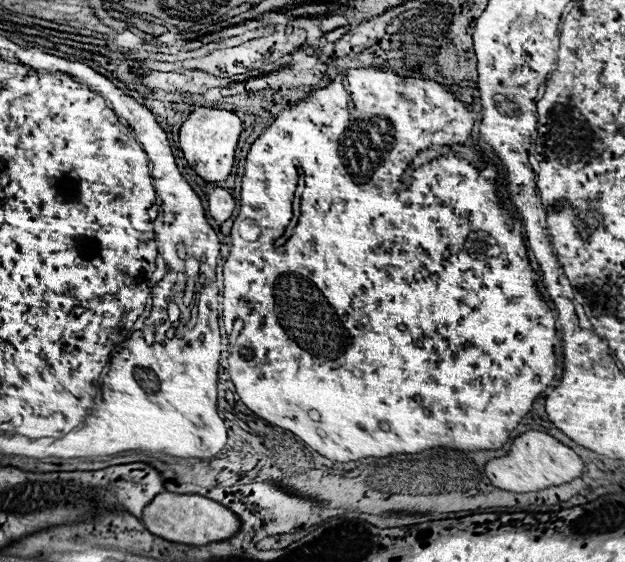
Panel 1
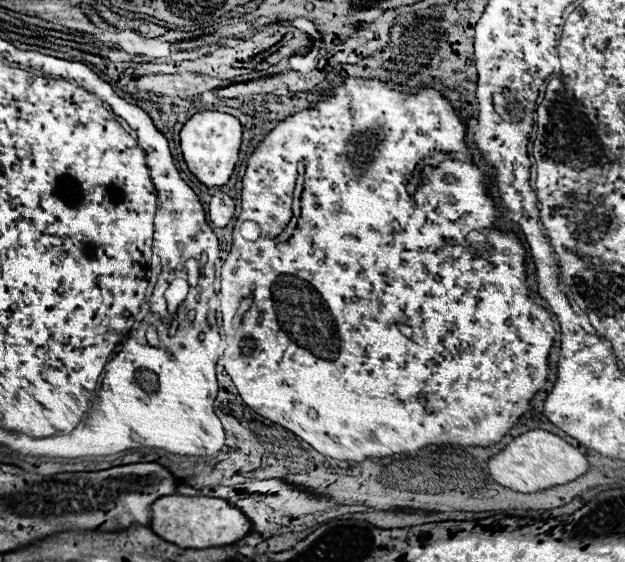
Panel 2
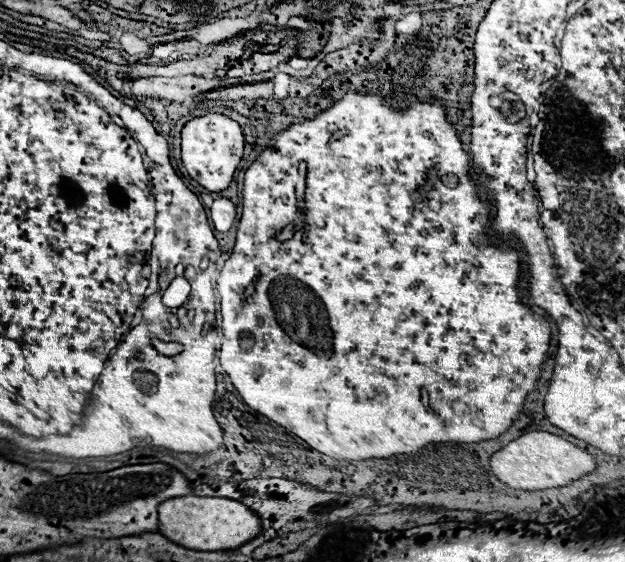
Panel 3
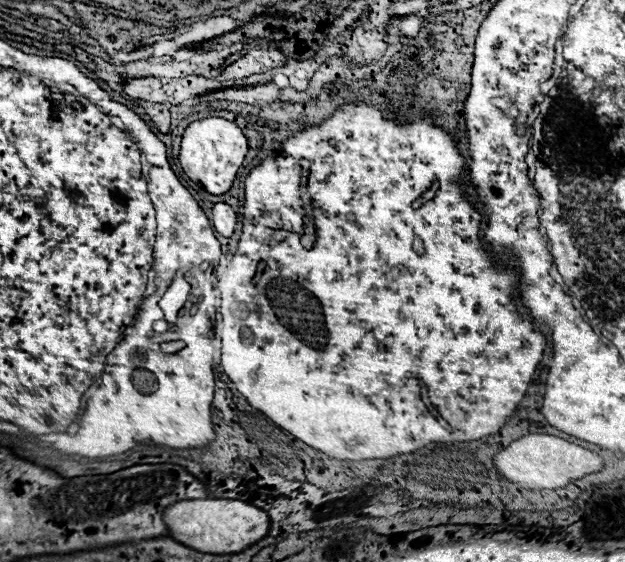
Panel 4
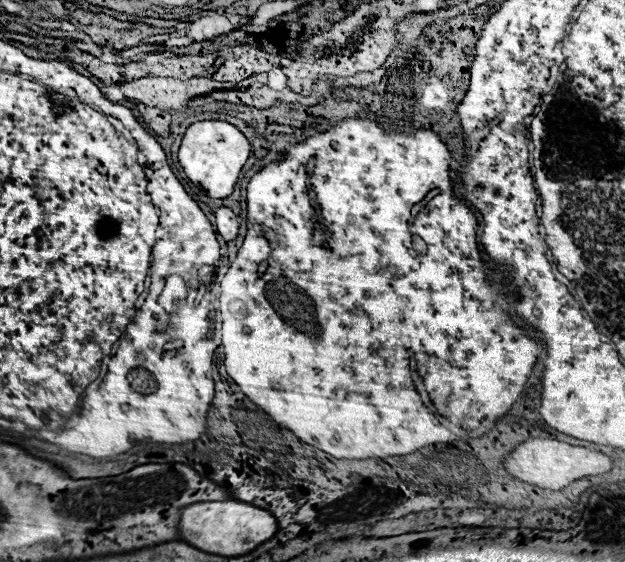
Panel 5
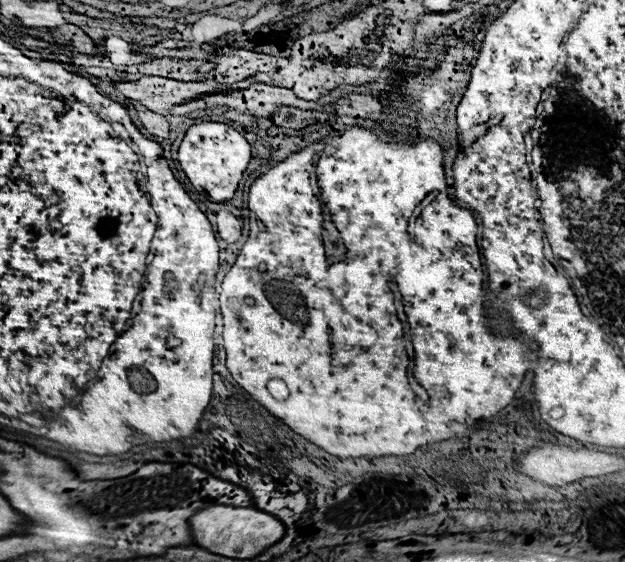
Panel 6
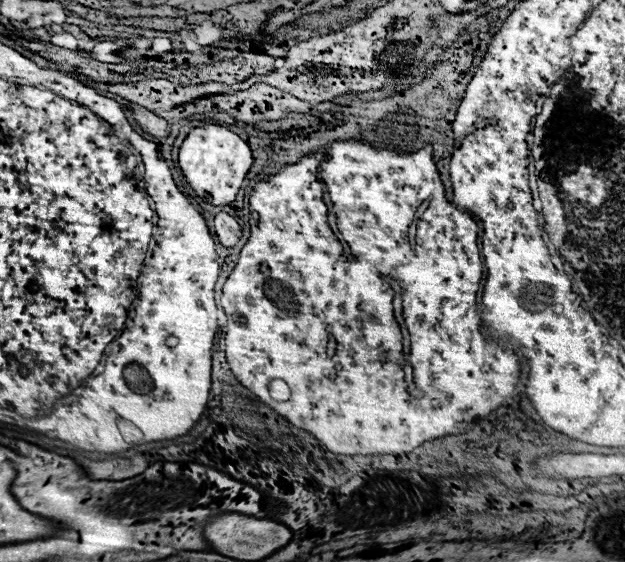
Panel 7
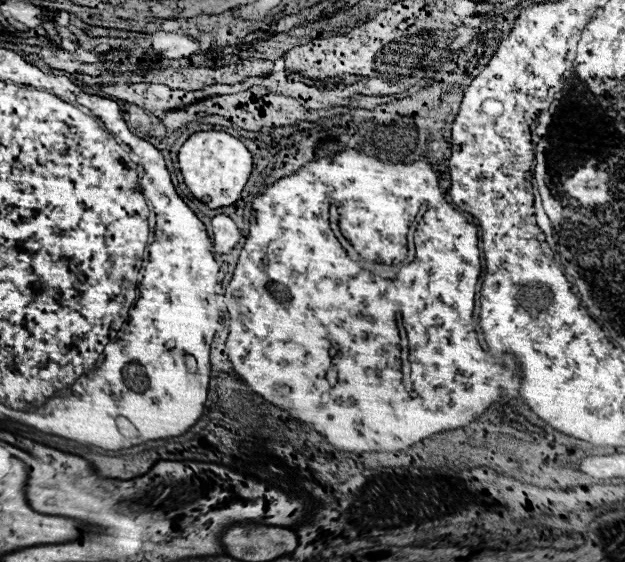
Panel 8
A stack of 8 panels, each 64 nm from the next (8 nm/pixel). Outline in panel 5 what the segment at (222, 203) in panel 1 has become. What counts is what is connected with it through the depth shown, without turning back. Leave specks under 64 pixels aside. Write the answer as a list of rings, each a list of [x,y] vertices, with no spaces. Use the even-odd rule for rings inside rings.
[[[226,206],[216,208],[214,214],[216,214],[216,230],[218,230],[218,234],[224,240],[234,240],[238,236],[238,226],[240,226],[238,216]]]

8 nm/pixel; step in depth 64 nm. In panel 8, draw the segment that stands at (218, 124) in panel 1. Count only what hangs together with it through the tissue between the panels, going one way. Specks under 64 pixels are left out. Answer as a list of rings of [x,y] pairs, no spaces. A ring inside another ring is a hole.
[[[222,130],[194,132],[184,142],[178,160],[186,186],[190,188],[194,198],[208,204],[210,208],[234,204],[240,198],[240,192],[252,170],[252,154],[248,152],[248,148],[238,138]]]

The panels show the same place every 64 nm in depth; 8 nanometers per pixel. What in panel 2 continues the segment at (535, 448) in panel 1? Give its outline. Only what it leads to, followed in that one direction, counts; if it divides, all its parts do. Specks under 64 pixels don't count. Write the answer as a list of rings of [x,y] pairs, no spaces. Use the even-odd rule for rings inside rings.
[[[530,430],[512,440],[500,454],[488,460],[490,476],[504,488],[514,492],[538,492],[552,486],[560,486],[580,478],[588,470],[586,456],[566,444],[562,438],[546,432],[546,430]]]

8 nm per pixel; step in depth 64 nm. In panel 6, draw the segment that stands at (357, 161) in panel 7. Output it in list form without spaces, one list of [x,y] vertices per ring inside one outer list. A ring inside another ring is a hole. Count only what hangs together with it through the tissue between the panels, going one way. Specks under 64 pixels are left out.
[[[350,126],[340,136],[326,136],[318,142],[312,142],[310,146],[294,152],[286,160],[278,162],[274,168],[270,168],[266,174],[258,176],[248,192],[248,208],[250,208],[250,236],[240,250],[234,266],[226,274],[222,282],[222,294],[218,300],[212,300],[212,306],[217,311],[215,317],[215,330],[213,334],[214,358],[212,370],[218,354],[222,354],[224,362],[224,348],[226,348],[226,368],[230,370],[232,378],[258,402],[262,404],[272,416],[282,420],[286,426],[290,426],[296,434],[304,436],[308,442],[320,446],[332,456],[338,458],[364,458],[364,456],[388,456],[388,454],[412,454],[424,444],[440,442],[454,438],[456,432],[448,428],[448,422],[464,422],[466,426],[478,426],[480,422],[496,416],[502,408],[506,408],[518,388],[522,386],[522,380],[526,372],[532,366],[532,352],[530,344],[522,338],[516,338],[514,334],[492,334],[490,322],[486,316],[486,290],[482,288],[484,272],[480,264],[480,252],[476,244],[476,232],[478,224],[470,210],[456,206],[448,198],[448,186],[444,178],[444,150],[442,146],[432,138],[422,138],[416,144],[406,142],[382,142],[372,130],[362,126]],[[438,190],[438,196],[422,210],[422,214],[416,220],[416,238],[408,234],[408,220],[412,218],[414,208],[432,192]],[[322,206],[324,212],[330,214],[330,222],[338,230],[338,248],[340,250],[326,250],[322,242]],[[270,380],[284,380],[290,396],[286,400],[276,400],[270,396],[266,384]],[[418,381],[428,393],[428,404],[422,400],[416,400],[416,394],[412,392],[413,382]]]

